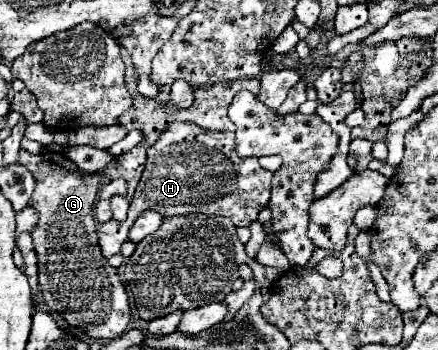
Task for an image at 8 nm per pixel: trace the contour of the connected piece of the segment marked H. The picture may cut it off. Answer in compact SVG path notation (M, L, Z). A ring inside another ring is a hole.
M194 123L170 125L160 139L148 149L146 169L130 201L126 221L108 221L98 229L98 243L104 257L120 253L122 243L136 217L144 211L156 211L162 217L178 217L190 213L224 215L234 225L250 225L258 219L260 209L270 199L272 173L258 165L256 157L238 159L234 153L234 133L208 131Z

